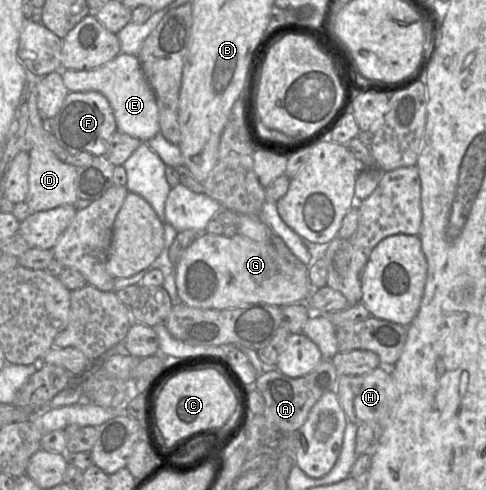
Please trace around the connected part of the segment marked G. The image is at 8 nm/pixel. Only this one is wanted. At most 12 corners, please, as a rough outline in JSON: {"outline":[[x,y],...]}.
{"outline":[[203,233],[174,268],[196,309],[306,303],[271,242]]}

